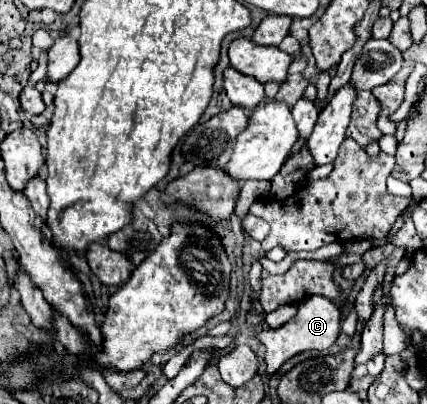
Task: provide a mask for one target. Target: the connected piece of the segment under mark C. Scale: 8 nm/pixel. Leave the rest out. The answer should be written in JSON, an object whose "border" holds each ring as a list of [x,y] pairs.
{"border":[[[311,295],[309,299],[301,301],[299,303],[299,311],[293,319],[289,319],[283,327],[279,329],[269,329],[269,331],[263,331],[257,335],[257,339],[267,347],[267,353],[265,353],[265,363],[267,363],[267,373],[275,373],[287,359],[291,359],[293,355],[301,353],[301,351],[307,351],[307,349],[317,349],[317,351],[325,351],[329,349],[339,333],[341,333],[341,311],[339,307],[325,299],[323,295]]]}

